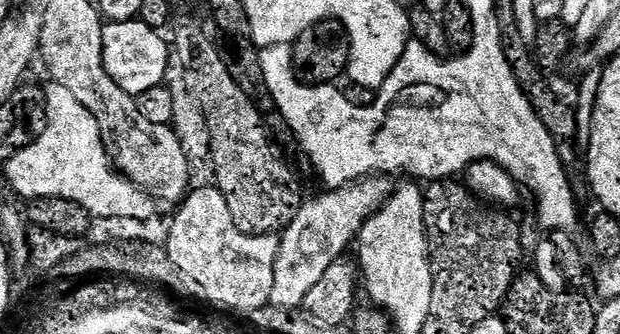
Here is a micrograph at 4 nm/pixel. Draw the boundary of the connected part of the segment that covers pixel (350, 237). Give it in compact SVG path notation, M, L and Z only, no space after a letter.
M370 176L350 185L330 189L329 194L302 201L297 215L289 221L280 235L281 248L275 260L275 284L271 288L270 303L280 310L296 311L304 307L307 292L319 284L323 272L335 264L354 245L365 222L385 205L395 189L389 176Z

